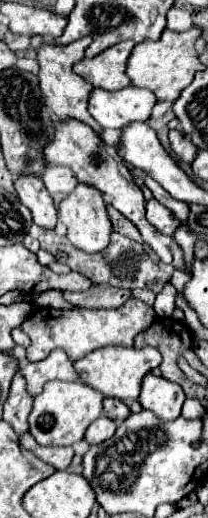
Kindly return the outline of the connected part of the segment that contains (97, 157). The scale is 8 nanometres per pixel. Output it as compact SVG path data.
M71 119L71 121L57 121L55 123L55 139L45 147L45 159L47 159L47 163L53 163L53 165L67 165L67 167L71 167L75 177L79 179L79 183L85 183L89 187L99 189L103 195L109 195L113 207L119 213L123 213L139 229L143 241L159 255L159 259L165 265L171 265L173 269L179 269L179 271L189 271L185 267L183 251L177 245L177 241L173 237L159 235L159 231L155 231L155 227L151 227L151 223L147 223L143 193L135 185L133 175L129 173L129 169L123 163L123 157L117 153L117 149L113 145L103 143L99 139L99 135L89 125L85 125L81 121L75 121L75 119Z

